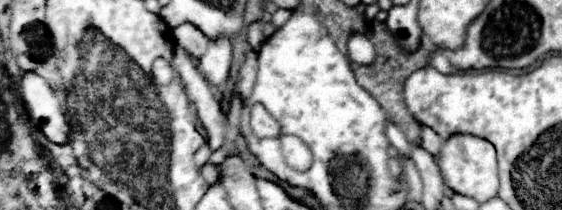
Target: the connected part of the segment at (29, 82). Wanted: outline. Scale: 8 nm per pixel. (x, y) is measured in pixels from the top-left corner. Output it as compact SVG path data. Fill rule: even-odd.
M24 71L18 83L18 91L28 109L28 115L36 121L40 131L52 143L66 143L70 125L54 89L40 75Z

